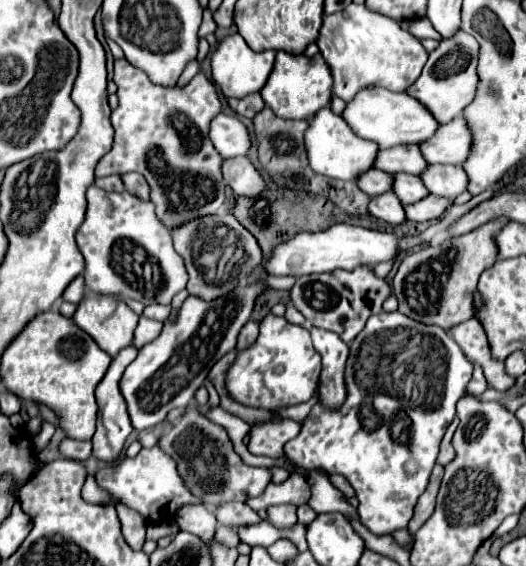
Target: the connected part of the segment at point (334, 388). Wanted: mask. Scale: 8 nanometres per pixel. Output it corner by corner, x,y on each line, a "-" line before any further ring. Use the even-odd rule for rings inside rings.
311,328
311,338
315,350
321,354
317,400
327,410
339,410
347,398
343,372
345,360
349,356
349,346
337,334
321,328

